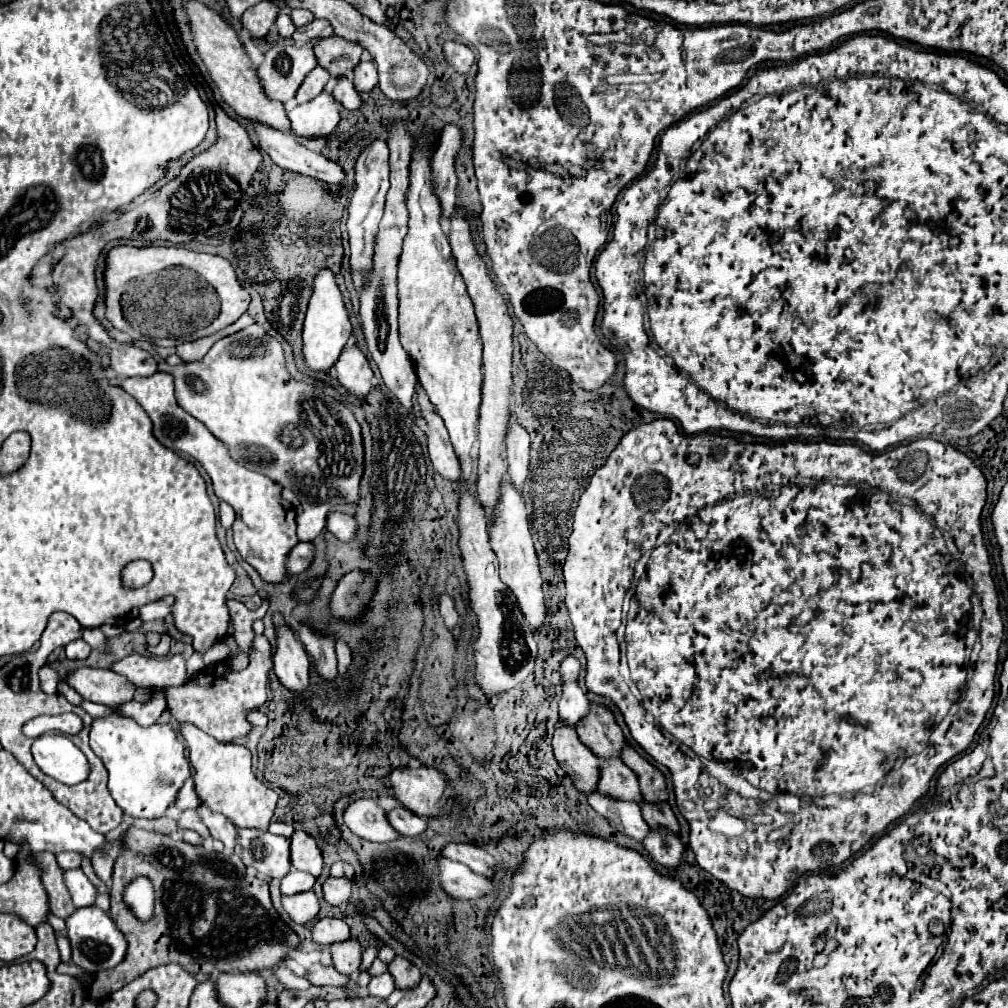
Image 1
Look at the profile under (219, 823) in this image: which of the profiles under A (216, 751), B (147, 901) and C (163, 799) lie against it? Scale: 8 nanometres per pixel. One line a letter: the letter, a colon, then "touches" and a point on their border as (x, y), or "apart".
A: touches (220, 813)
B: apart
C: apart

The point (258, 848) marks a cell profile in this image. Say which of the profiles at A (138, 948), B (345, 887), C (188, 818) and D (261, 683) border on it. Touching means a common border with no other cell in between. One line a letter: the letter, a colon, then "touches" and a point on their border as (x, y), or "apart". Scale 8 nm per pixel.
A: touches (244, 864)
B: apart
C: apart
D: apart

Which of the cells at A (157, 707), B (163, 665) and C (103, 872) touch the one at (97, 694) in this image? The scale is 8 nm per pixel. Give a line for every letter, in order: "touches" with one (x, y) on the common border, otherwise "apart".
A: touches (123, 703)
B: touches (123, 676)
C: apart

